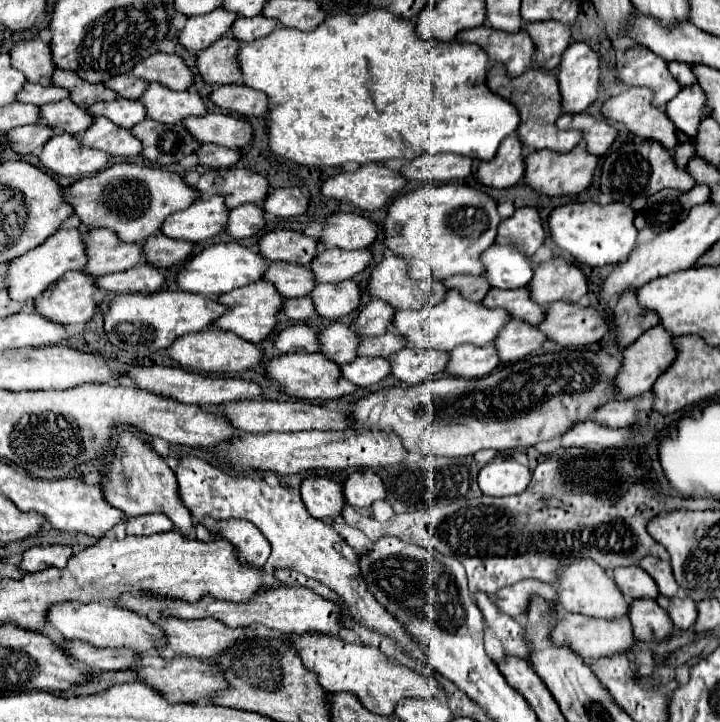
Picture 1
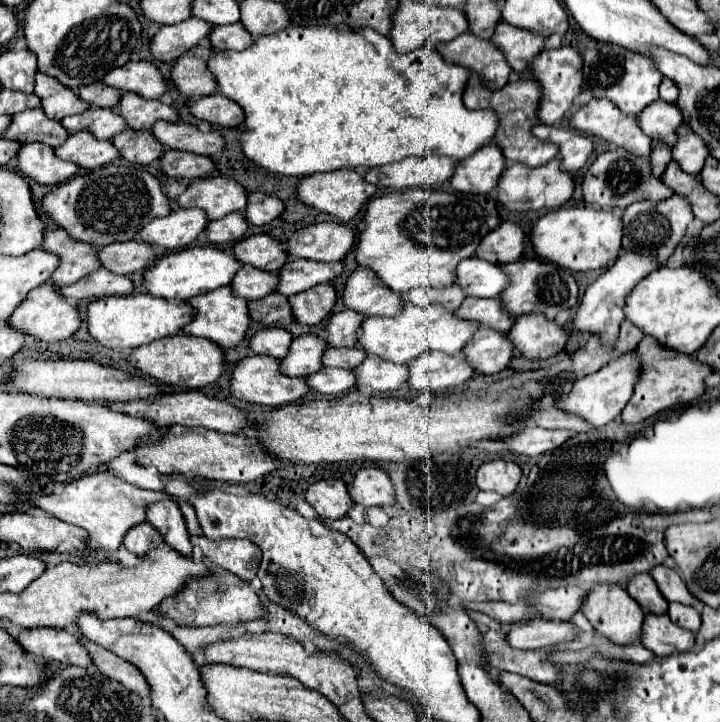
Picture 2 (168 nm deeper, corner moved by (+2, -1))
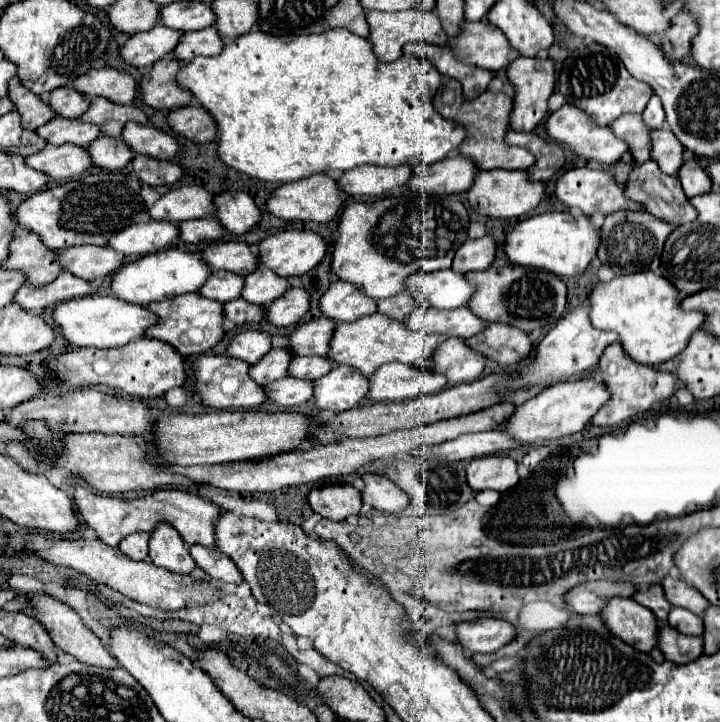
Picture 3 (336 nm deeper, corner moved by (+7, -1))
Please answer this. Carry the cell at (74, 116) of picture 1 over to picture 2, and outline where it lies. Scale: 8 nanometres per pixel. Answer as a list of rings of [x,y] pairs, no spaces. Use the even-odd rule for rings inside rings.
[[[42,107],[28,109],[22,113],[16,113],[12,117],[12,125],[4,133],[8,139],[16,139],[20,143],[32,143],[42,141],[50,147],[60,147],[68,139],[66,127],[58,119],[50,119],[44,115]]]

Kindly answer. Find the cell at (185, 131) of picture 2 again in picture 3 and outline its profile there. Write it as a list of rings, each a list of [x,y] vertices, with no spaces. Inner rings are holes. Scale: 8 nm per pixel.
[[[127,123],[123,127],[121,139],[131,147],[133,153],[147,155],[153,159],[169,161],[175,157],[175,151],[177,151],[177,141],[171,135],[159,131],[151,125]]]

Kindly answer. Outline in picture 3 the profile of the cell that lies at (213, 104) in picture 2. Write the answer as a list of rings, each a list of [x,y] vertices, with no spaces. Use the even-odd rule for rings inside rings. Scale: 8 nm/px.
[[[199,105],[171,111],[167,115],[167,123],[175,133],[183,135],[195,145],[205,145],[215,139],[215,123],[211,123],[211,115],[207,115],[207,111],[203,111]]]

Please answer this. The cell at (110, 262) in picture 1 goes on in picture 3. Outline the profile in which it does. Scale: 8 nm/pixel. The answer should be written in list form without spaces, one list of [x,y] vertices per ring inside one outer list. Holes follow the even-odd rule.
[[[21,227],[13,231],[9,255],[1,263],[1,269],[21,271],[25,275],[25,283],[29,285],[51,283],[51,279],[61,273],[59,263],[55,263],[55,251],[47,251],[47,247],[43,247],[35,235],[23,231]]]

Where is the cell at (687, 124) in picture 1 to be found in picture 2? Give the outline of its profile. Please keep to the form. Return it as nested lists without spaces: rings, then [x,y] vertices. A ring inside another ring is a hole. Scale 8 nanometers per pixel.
[[[658,99],[638,115],[638,123],[652,139],[660,139],[672,147],[678,139],[676,129],[682,125],[682,113],[678,103],[666,103]]]

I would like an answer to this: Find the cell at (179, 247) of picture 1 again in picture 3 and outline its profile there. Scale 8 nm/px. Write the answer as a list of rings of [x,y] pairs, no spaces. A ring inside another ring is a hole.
[[[81,245],[57,251],[57,261],[63,271],[85,281],[101,281],[105,275],[115,273],[123,265],[123,257],[109,247]]]

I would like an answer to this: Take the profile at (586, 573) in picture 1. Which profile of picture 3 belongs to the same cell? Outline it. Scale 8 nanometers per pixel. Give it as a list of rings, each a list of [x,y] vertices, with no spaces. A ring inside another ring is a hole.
[[[613,597],[601,615],[607,627],[635,649],[651,653],[657,647],[659,623],[655,615],[637,601]]]

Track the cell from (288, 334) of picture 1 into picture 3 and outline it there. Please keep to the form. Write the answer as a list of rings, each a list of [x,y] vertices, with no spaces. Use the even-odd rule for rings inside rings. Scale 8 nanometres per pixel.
[[[241,331],[237,333],[229,345],[227,353],[235,359],[241,359],[249,365],[259,363],[259,359],[271,349],[271,335],[261,331]]]

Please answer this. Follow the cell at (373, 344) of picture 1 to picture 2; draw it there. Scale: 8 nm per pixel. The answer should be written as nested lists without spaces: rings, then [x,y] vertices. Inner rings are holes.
[[[350,347],[350,349],[328,349],[322,363],[324,367],[344,367],[344,369],[354,369],[366,359],[366,353],[362,347]]]

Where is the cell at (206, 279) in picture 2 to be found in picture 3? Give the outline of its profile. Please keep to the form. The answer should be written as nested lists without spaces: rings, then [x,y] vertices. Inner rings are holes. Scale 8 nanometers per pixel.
[[[177,249],[157,251],[151,255],[145,255],[137,261],[131,261],[127,265],[121,265],[119,271],[113,273],[111,293],[113,293],[113,297],[117,297],[121,301],[135,303],[135,305],[147,305],[147,303],[153,303],[153,301],[159,301],[165,297],[175,297],[175,295],[197,291],[209,273],[211,271],[203,263],[203,259],[199,259],[193,253],[185,253],[185,251],[177,251]]]

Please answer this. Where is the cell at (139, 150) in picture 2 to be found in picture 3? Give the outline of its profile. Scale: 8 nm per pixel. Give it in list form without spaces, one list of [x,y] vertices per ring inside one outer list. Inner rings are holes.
[[[99,135],[87,147],[87,153],[89,153],[93,165],[99,169],[105,169],[105,171],[123,169],[133,159],[131,151],[127,151],[127,147],[123,147],[123,143],[119,143],[119,139],[113,139],[107,135]]]

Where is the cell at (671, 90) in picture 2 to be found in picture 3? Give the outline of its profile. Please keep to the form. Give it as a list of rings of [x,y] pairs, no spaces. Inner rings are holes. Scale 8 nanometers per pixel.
[[[653,95],[645,107],[645,111],[641,113],[645,125],[649,129],[661,129],[663,123],[665,123],[665,111],[663,111],[663,105],[659,103],[659,97]]]

